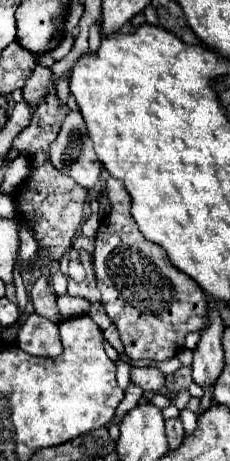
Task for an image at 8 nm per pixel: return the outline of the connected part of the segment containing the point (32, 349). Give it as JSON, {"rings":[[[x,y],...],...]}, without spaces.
{"rings":[[[31,314],[25,320],[25,324],[19,330],[17,344],[27,354],[43,358],[55,358],[63,352],[57,324],[37,314]]]}

